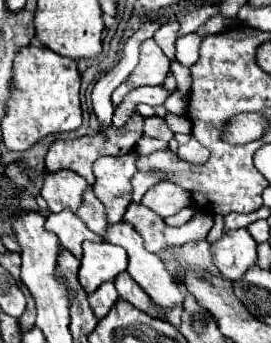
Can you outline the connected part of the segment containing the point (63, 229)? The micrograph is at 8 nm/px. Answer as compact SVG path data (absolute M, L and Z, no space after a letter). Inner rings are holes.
M60 211L60 213L52 213L46 221L48 231L54 231L60 239L60 243L76 257L82 259L82 243L94 241L94 243L102 243L104 239L96 233L92 233L72 211Z

